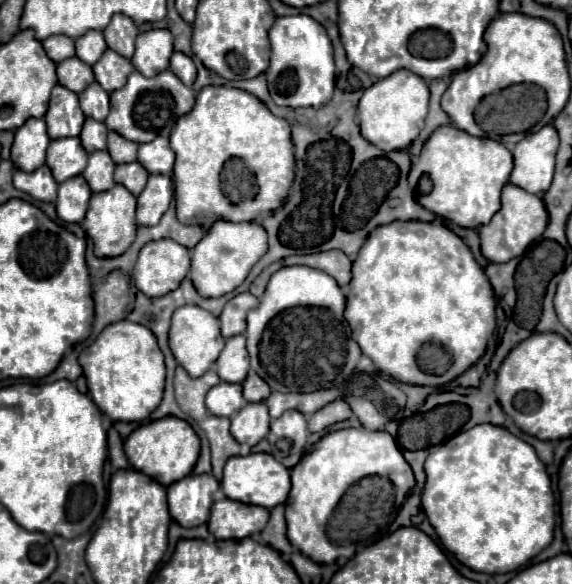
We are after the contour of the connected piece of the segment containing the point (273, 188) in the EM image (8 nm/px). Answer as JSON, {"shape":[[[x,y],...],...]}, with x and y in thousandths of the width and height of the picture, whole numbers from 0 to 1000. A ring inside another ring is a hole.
{"shape":[[[358,147],[358,151],[351,151],[351,158],[344,161],[344,175],[341,175],[337,188],[327,192],[327,195],[320,195],[320,199],[309,205],[309,212],[306,212],[302,226],[299,226],[299,257],[306,260],[306,291],[302,291],[306,353],[309,353],[309,373],[313,373],[320,384],[348,384],[348,387],[355,387],[355,390],[365,390],[376,377],[397,377],[397,380],[435,380],[435,377],[449,377],[449,373],[456,373],[456,366],[474,363],[474,356],[488,356],[488,349],[495,349],[495,342],[498,342],[498,336],[502,336],[502,322],[509,322],[509,301],[516,301],[516,271],[512,271],[512,247],[509,247],[509,219],[505,219],[505,212],[502,212],[495,202],[477,199],[477,195],[467,188],[467,182],[463,182],[453,168],[446,168],[442,161],[435,161],[435,158],[428,158],[428,154],[418,154],[418,151],[397,151],[397,147]],[[400,271],[421,271],[421,274],[432,281],[432,288],[442,291],[442,298],[446,298],[446,332],[442,332],[442,298],[439,298],[432,288],[425,288],[425,284],[400,284],[400,281],[397,281],[397,288],[390,291],[386,315],[383,315],[383,295],[386,295],[390,281],[393,281]]]}

